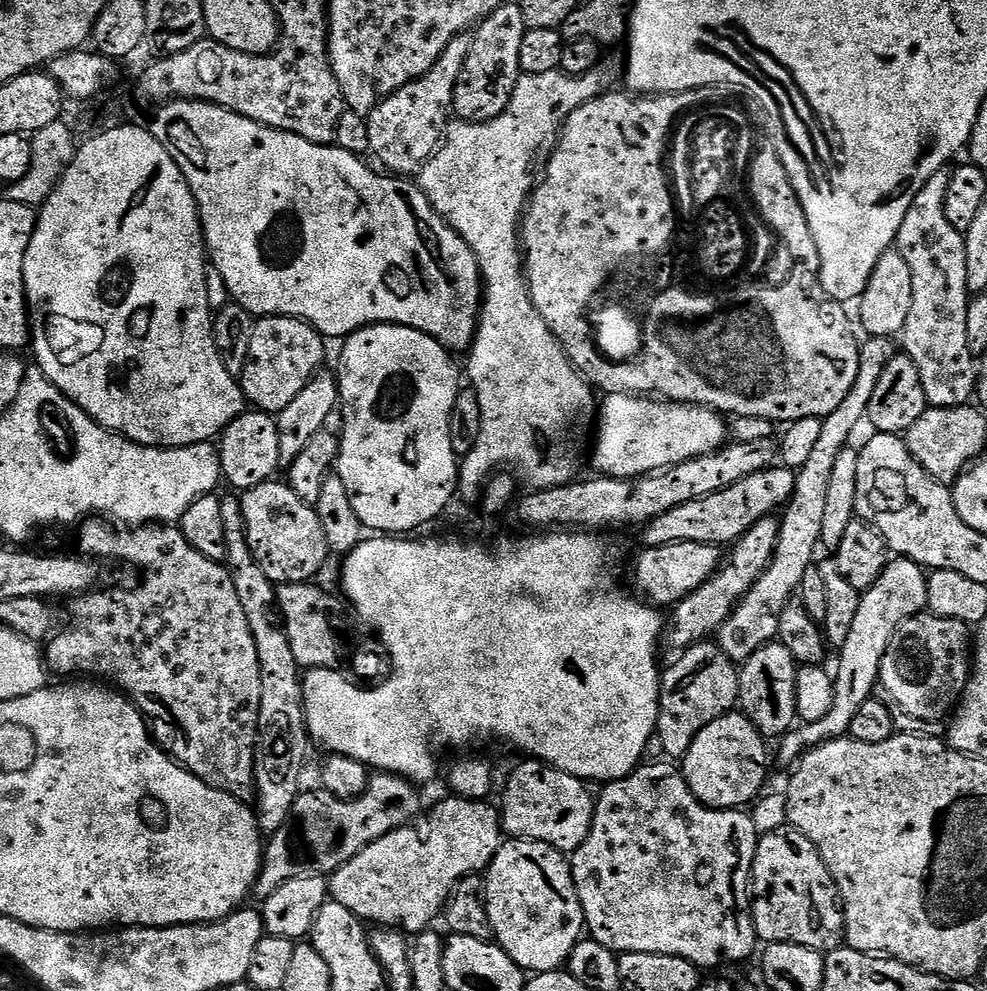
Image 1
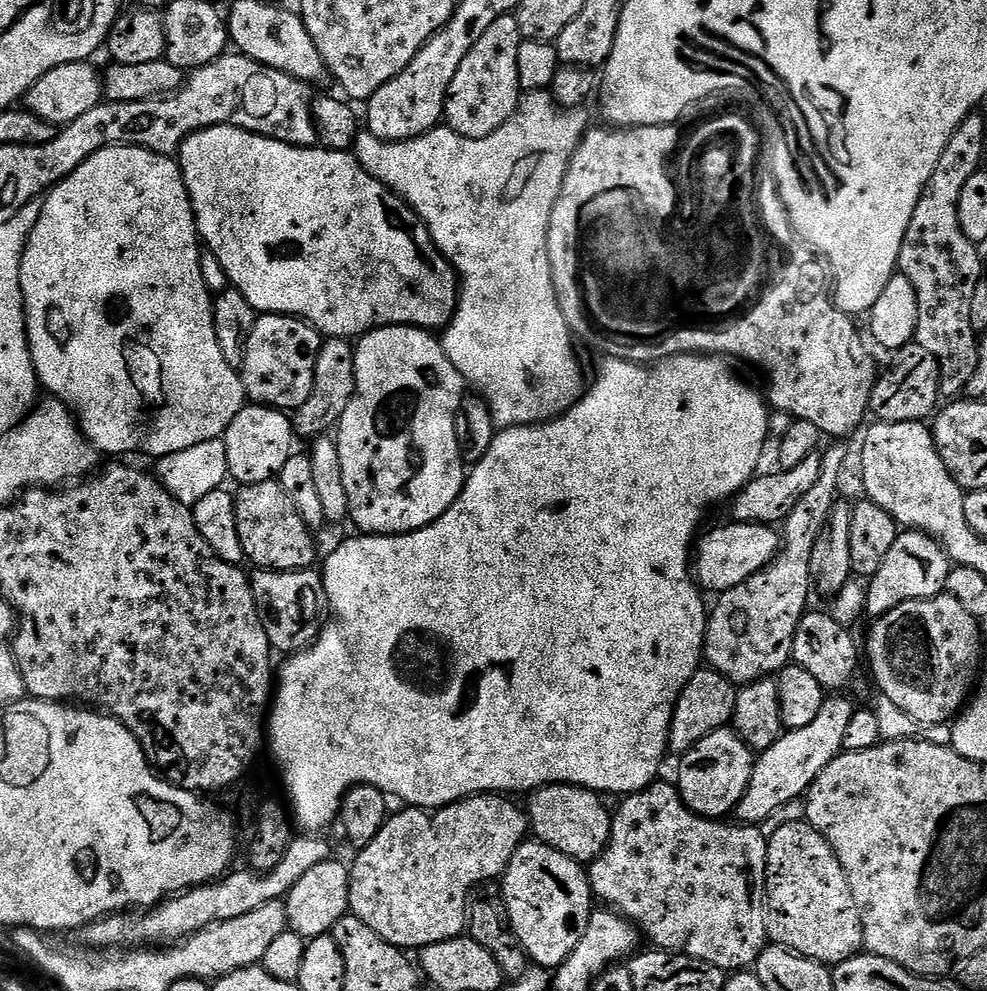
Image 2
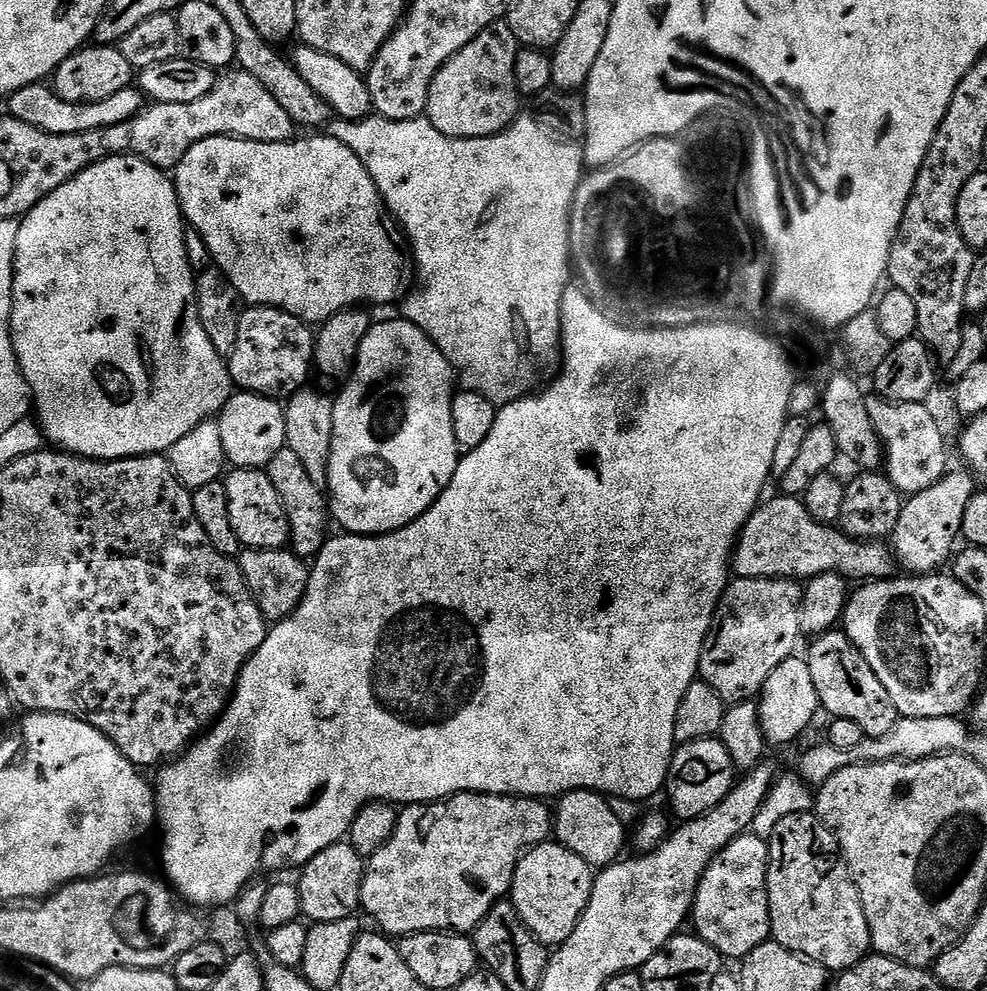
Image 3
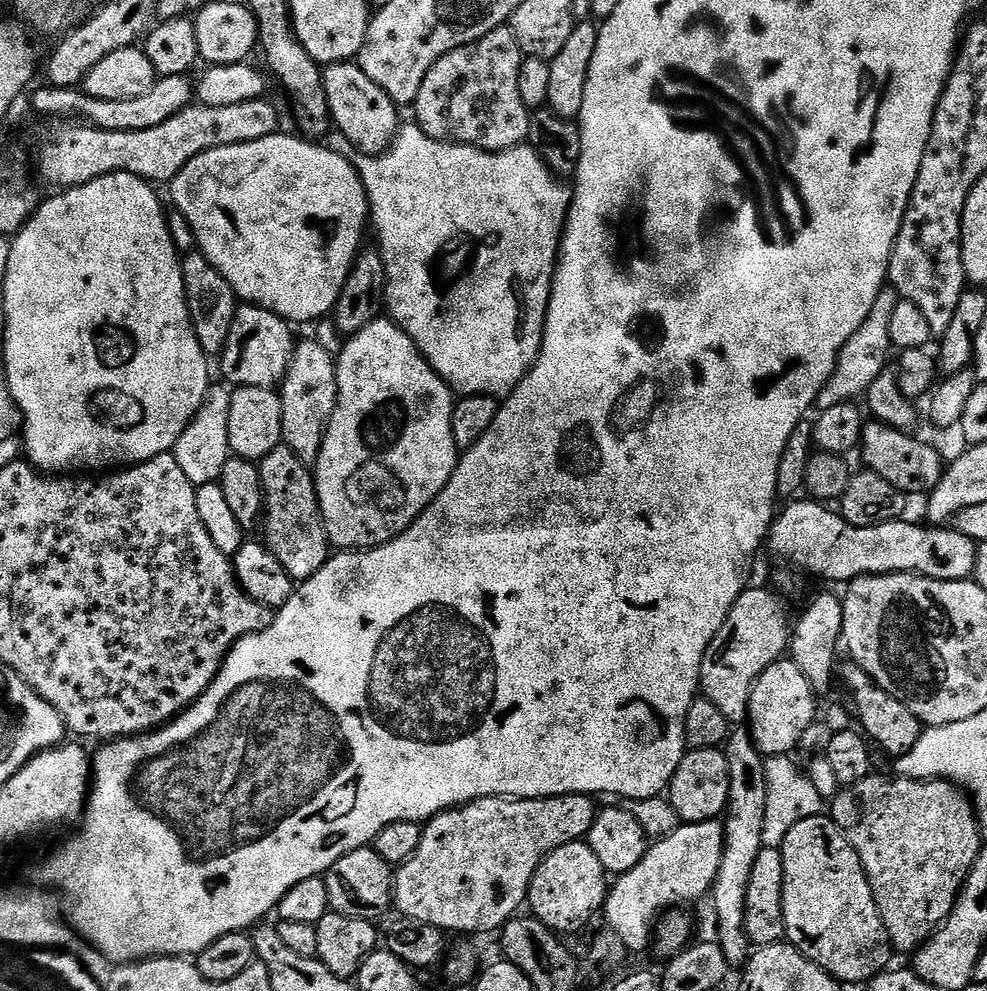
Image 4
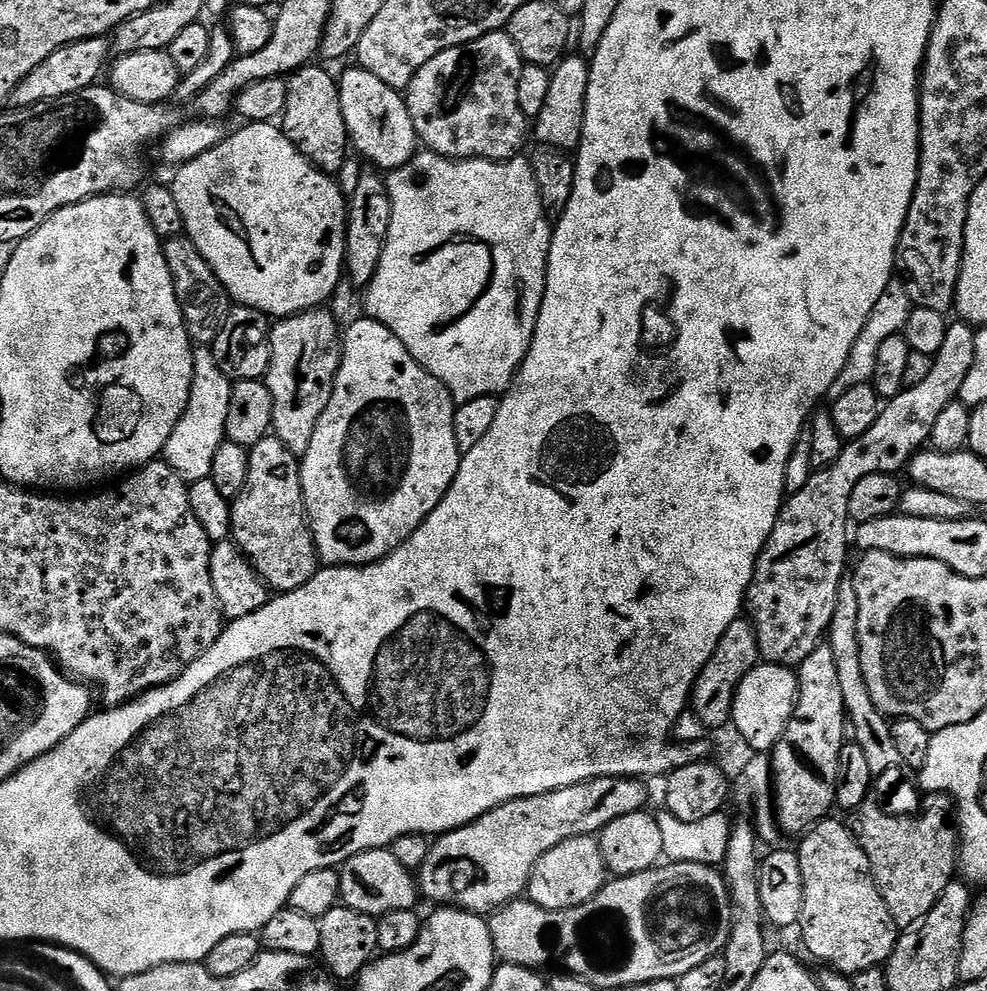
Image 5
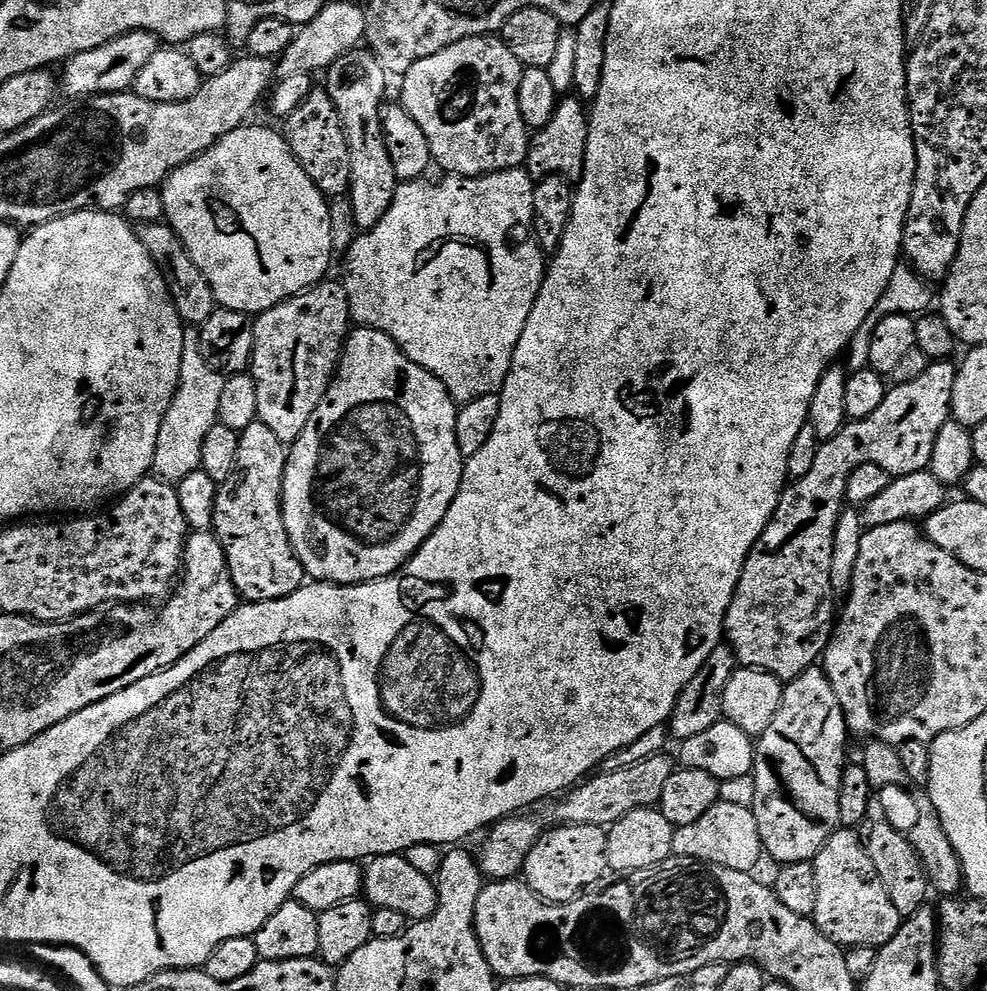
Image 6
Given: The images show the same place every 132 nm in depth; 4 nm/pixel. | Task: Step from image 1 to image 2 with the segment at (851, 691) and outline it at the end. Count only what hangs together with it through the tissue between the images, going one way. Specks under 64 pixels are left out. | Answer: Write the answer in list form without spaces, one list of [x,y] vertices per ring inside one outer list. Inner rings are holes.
[[[917,530],[901,531],[894,546],[890,546],[882,566],[878,566],[878,574],[867,581],[867,615],[878,617],[903,600],[921,600],[941,595],[948,586],[949,567],[948,554],[937,540]],[[844,694],[829,695],[822,702],[822,710],[818,710],[818,718],[814,718],[810,726],[785,731],[774,746],[755,757],[748,789],[734,813],[739,823],[759,826],[774,814],[774,810],[786,806],[786,802],[801,799],[818,774],[822,774],[822,770],[826,770],[826,766],[844,751],[846,729],[857,709],[857,705],[851,704],[846,697]]]

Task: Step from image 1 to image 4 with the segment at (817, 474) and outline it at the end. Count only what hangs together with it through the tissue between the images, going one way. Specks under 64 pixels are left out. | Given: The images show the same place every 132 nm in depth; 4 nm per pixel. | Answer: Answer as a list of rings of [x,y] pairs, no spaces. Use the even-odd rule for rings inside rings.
[[[749,586],[744,589],[738,602],[730,606],[730,614],[726,614],[722,630],[714,634],[714,642],[710,642],[702,658],[699,691],[703,699],[714,702],[715,708],[732,726],[740,726],[747,721],[752,687],[754,682],[758,682],[762,670],[788,652],[790,616],[788,620],[788,612],[779,600],[781,597],[769,588]]]

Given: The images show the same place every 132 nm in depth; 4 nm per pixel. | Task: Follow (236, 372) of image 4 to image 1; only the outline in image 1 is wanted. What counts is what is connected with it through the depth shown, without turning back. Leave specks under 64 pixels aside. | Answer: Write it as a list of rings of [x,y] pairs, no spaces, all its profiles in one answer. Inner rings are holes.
[[[261,316],[252,325],[250,354],[238,377],[245,401],[253,409],[279,414],[306,390],[313,376],[321,371],[325,337],[311,324],[296,316]]]

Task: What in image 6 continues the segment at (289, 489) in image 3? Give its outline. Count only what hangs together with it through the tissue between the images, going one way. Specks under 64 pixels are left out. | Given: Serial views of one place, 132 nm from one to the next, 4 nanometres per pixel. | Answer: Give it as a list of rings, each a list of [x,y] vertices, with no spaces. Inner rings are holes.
[[[259,422],[246,426],[246,430],[240,433],[238,462],[234,474],[230,474],[230,478],[226,478],[226,482],[216,489],[211,531],[216,533],[226,554],[230,578],[237,592],[248,602],[281,600],[294,594],[306,583],[304,567],[302,562],[298,562],[296,551],[286,534],[284,521],[284,471],[288,453],[289,449],[280,441],[278,434],[270,430],[270,426]]]

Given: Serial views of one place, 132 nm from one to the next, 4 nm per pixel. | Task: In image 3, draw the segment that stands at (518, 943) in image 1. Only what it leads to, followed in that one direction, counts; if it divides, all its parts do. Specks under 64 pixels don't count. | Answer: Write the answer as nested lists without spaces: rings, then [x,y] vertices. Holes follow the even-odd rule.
[[[545,842],[537,848],[525,852],[523,858],[518,862],[512,879],[510,903],[520,915],[521,922],[539,938],[541,944],[559,946],[566,942],[566,938],[570,938],[570,934],[574,934],[574,926],[578,926],[592,897],[593,879],[594,870],[586,861],[578,858],[578,854],[566,850],[558,842]]]

